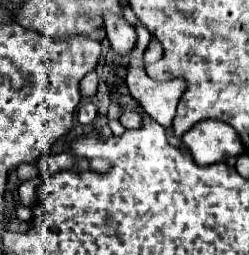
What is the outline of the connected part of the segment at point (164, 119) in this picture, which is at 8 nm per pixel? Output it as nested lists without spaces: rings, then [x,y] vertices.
[[[137,22],[135,26],[137,32],[137,42],[135,50],[128,56],[129,68],[125,76],[125,84],[131,92],[131,96],[139,102],[139,106],[161,126],[169,128],[175,116],[177,102],[181,98],[183,82],[173,80],[173,82],[155,82],[147,76],[143,68],[143,55],[150,41],[151,34],[142,22]]]

